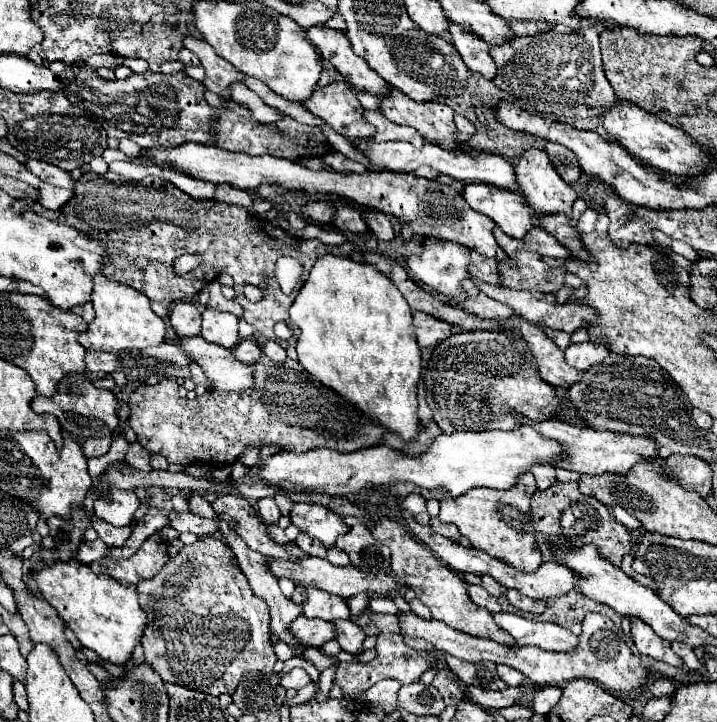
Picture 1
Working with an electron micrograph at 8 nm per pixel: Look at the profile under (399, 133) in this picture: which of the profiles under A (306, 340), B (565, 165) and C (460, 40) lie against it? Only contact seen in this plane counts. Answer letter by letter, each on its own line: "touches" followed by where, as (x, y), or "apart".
A: apart
B: apart
C: apart

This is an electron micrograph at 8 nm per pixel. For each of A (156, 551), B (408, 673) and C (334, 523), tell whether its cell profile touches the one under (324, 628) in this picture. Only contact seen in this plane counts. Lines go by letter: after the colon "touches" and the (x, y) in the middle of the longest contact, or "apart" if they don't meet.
A: apart
B: apart
C: apart

